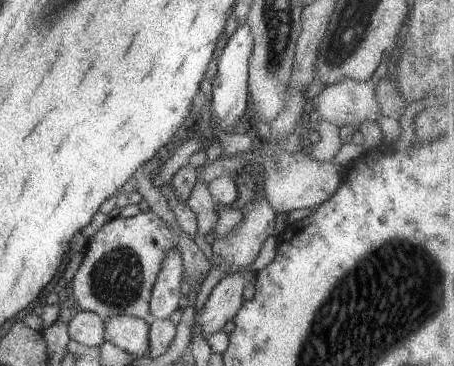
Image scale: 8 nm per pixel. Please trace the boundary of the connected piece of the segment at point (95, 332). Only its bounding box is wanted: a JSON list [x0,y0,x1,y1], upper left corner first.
[67,312,103,346]

